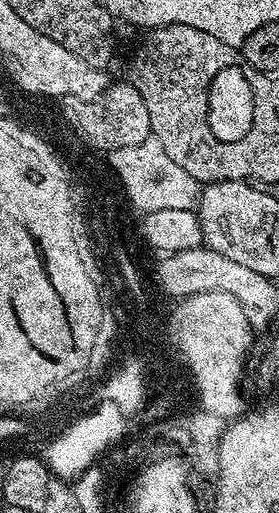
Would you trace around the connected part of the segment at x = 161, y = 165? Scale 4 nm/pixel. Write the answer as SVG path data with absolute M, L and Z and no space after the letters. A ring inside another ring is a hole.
M150 136L143 144L131 144L131 148L119 148L109 151L109 161L117 166L121 177L129 186L133 201L145 210L145 214L158 212L159 209L192 210L199 202L199 183L193 179L167 152L159 140Z

